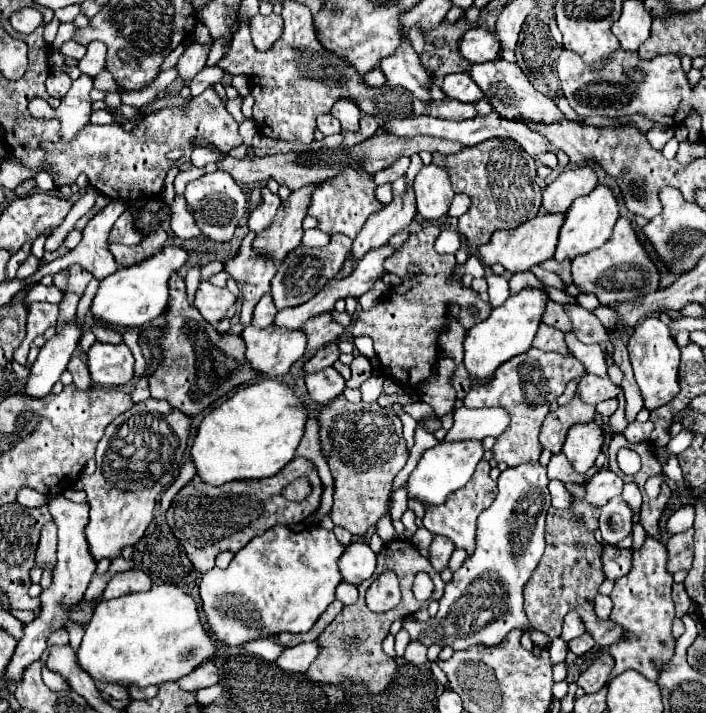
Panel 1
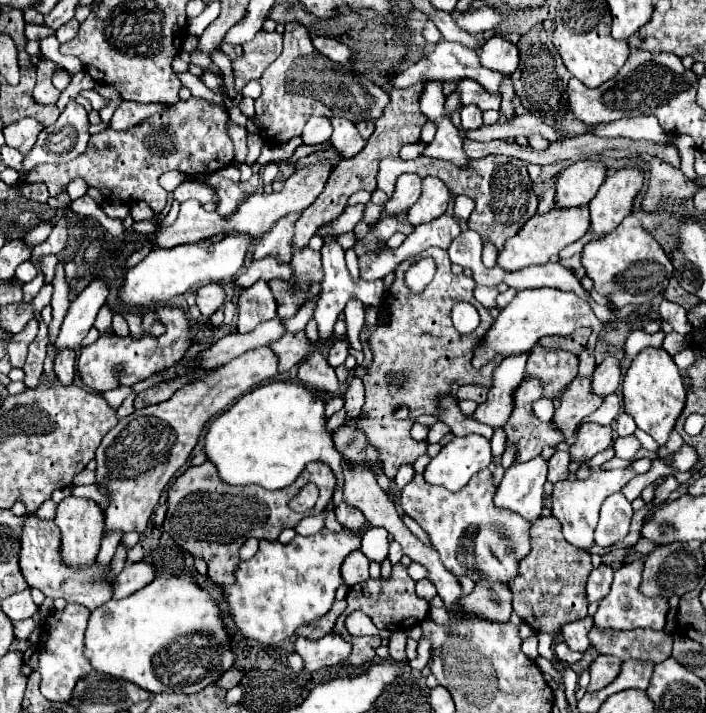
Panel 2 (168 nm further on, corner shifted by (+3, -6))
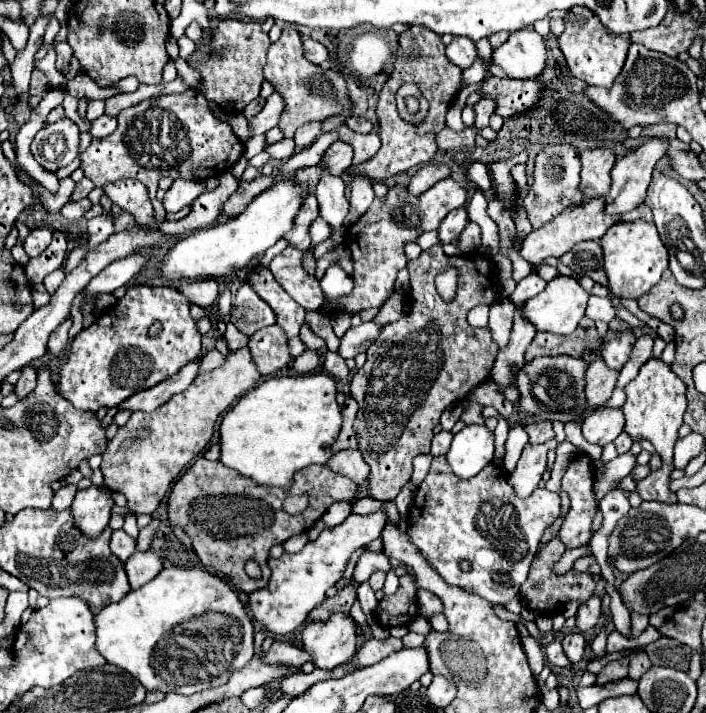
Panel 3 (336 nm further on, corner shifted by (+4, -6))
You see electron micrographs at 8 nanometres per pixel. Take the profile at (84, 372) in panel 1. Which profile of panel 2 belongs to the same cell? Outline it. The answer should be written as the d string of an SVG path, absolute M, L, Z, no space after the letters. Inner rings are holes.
M60 351L54 359L54 371L62 385L72 385L74 377L76 377L76 353Z

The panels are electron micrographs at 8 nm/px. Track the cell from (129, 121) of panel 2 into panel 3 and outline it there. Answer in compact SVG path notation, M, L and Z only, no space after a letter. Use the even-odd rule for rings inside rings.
M101 115L99 119L91 121L91 127L89 127L89 135L91 137L105 137L109 135L113 129L117 127L117 121L113 117L107 117L107 115Z

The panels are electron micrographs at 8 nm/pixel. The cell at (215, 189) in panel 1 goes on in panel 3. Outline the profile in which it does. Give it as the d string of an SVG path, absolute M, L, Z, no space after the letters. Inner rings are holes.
M175 179L171 189L163 197L163 207L167 213L177 213L183 207L191 205L203 191L205 191L205 181Z

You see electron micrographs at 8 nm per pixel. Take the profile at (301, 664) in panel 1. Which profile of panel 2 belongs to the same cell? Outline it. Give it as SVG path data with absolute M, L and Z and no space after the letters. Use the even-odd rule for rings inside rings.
M328 633L318 641L296 639L296 653L304 659L304 671L318 671L322 667L338 665L350 655L350 643L342 641L340 635Z

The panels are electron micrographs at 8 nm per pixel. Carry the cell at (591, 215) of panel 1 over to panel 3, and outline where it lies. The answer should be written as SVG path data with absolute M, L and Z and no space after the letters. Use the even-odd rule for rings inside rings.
M651 137L639 149L629 151L623 159L619 159L615 163L613 171L611 171L613 185L611 185L611 191L607 195L607 207L605 207L605 211L625 215L627 211L637 209L643 203L643 199L645 199L645 193L647 193L647 187L651 183L651 175L653 175L655 163L667 153L667 149L669 149L669 141L665 137Z

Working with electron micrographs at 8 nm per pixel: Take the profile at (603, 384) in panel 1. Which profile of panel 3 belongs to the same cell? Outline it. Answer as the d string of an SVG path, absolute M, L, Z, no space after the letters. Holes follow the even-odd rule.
M623 331L619 337L613 337L607 343L603 343L601 355L603 355L607 367L621 369L627 363L635 341L637 341L637 337L633 331Z

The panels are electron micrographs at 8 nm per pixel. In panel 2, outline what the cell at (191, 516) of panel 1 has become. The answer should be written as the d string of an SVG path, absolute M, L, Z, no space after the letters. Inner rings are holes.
M206 461L198 467L186 469L168 489L168 513L164 519L164 531L194 559L202 559L208 565L208 575L218 585L230 585L234 581L234 569L238 567L238 549L250 537L256 539L278 539L280 531L286 527L296 527L304 517L318 515L330 497L334 495L336 477L326 463L314 461L298 475L298 479L284 489L268 491L264 487L230 487L216 477L216 467ZM316 483L320 489L318 503L308 513L296 513L288 507L288 499L304 485Z

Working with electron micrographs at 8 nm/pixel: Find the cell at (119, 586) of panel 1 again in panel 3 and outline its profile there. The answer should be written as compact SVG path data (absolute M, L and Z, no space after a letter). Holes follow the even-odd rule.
M135 551L125 561L125 569L127 569L131 589L139 589L163 569L163 563L161 563L161 557L153 551Z

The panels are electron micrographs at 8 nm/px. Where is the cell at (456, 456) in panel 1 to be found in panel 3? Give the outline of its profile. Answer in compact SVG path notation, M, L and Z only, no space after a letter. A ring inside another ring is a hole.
M465 425L453 435L447 463L461 479L475 477L493 459L493 433L485 425Z

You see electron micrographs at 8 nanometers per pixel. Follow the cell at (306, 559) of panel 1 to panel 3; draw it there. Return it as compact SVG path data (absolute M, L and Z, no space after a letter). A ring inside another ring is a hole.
M383 509L369 515L349 515L335 529L321 531L319 539L307 543L299 553L285 553L281 559L269 559L269 587L249 595L249 611L253 613L255 621L275 637L291 635L307 619L309 611L325 599L325 591L341 579L351 553L379 539L387 521L389 517Z

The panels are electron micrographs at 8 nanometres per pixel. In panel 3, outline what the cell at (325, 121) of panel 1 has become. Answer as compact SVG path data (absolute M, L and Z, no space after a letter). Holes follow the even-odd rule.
M313 121L313 123L305 123L299 131L295 131L293 141L295 141L297 149L305 149L305 147L309 147L319 135L321 135L321 123L319 123L319 121Z

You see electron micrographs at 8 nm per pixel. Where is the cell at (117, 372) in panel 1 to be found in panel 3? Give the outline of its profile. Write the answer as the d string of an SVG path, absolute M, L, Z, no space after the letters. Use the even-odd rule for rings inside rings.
M173 285L129 287L127 293L113 307L99 313L97 319L93 321L93 325L83 329L71 341L69 351L57 369L59 379L55 383L55 391L61 397L65 397L75 409L95 413L101 407L111 409L111 407L119 405L121 401L125 401L127 397L131 397L143 389L151 389L151 387L159 385L161 381L173 377L183 365L195 361L201 353L201 333L197 331L197 325L189 313L189 307L191 307L189 299L185 299L185 295L181 295ZM155 321L161 323L161 331L159 331L159 335L151 337L149 327Z

